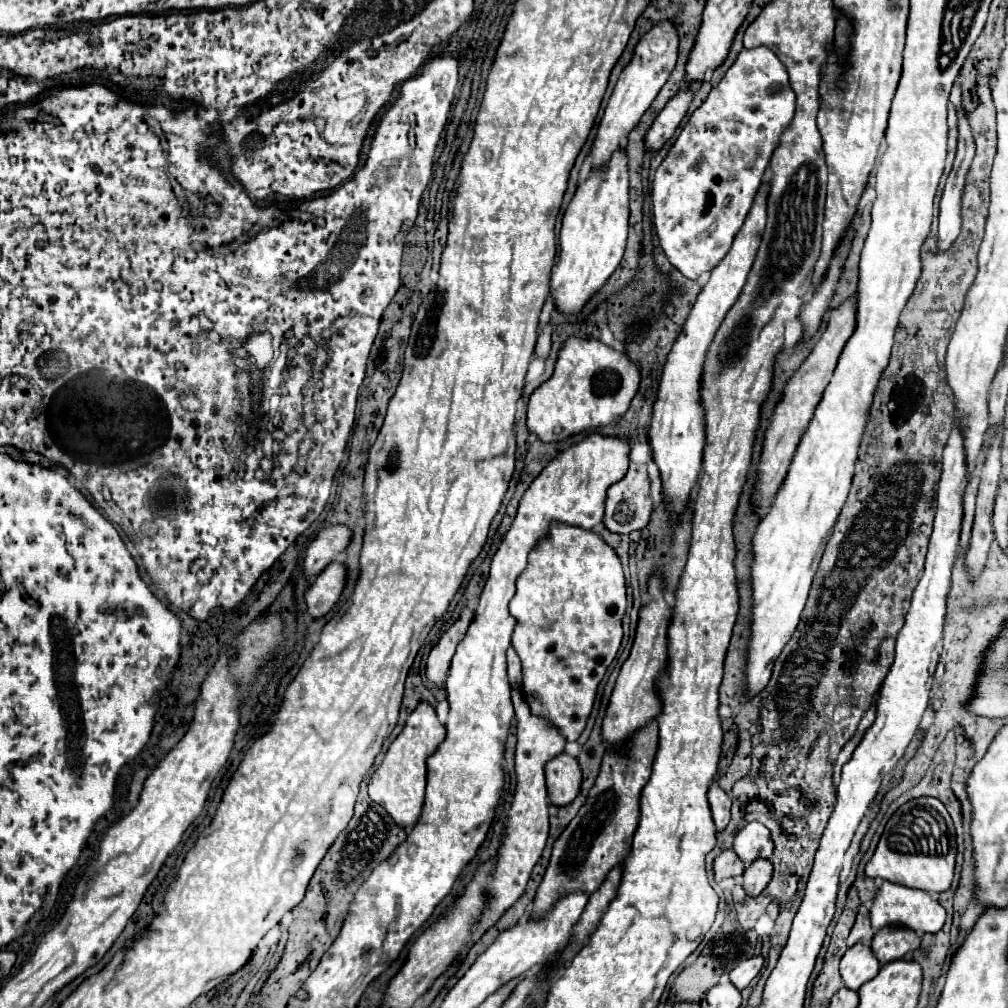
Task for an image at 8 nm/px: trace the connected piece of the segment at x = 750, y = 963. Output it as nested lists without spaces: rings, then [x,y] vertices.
[[[754,956],[750,960],[744,960],[744,962],[738,962],[736,968],[728,974],[730,976],[730,982],[738,988],[738,990],[744,990],[760,972],[762,968],[762,962],[764,958],[762,956]]]

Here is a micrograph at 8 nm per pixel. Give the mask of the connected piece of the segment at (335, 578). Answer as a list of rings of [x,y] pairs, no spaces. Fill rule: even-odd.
[[[328,564],[306,592],[306,612],[312,618],[324,616],[340,598],[346,580],[342,564]]]

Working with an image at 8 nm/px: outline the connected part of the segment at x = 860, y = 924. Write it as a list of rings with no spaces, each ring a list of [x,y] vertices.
[[[860,906],[858,916],[856,916],[856,924],[848,936],[848,946],[854,946],[856,942],[870,944],[872,938],[874,938],[874,928],[870,926],[870,912],[866,906]]]

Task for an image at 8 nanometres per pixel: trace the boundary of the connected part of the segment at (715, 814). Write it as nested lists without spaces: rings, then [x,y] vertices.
[[[714,782],[708,790],[708,804],[710,804],[710,810],[712,810],[712,820],[716,824],[718,830],[724,830],[730,822],[730,806],[732,806],[732,800],[730,796]]]

